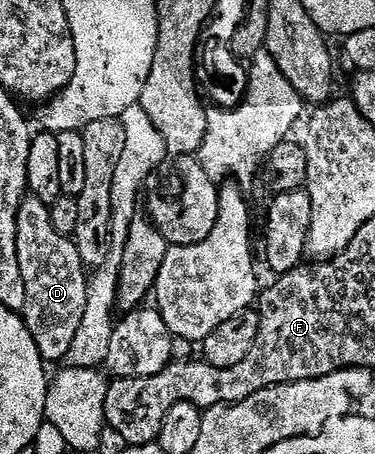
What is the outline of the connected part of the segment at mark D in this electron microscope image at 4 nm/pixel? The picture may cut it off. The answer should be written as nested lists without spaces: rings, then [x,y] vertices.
[[[33,195],[24,197],[19,204],[17,258],[25,283],[25,306],[21,315],[26,328],[46,363],[61,362],[66,359],[85,312],[89,276],[74,239],[54,229],[50,207]]]

